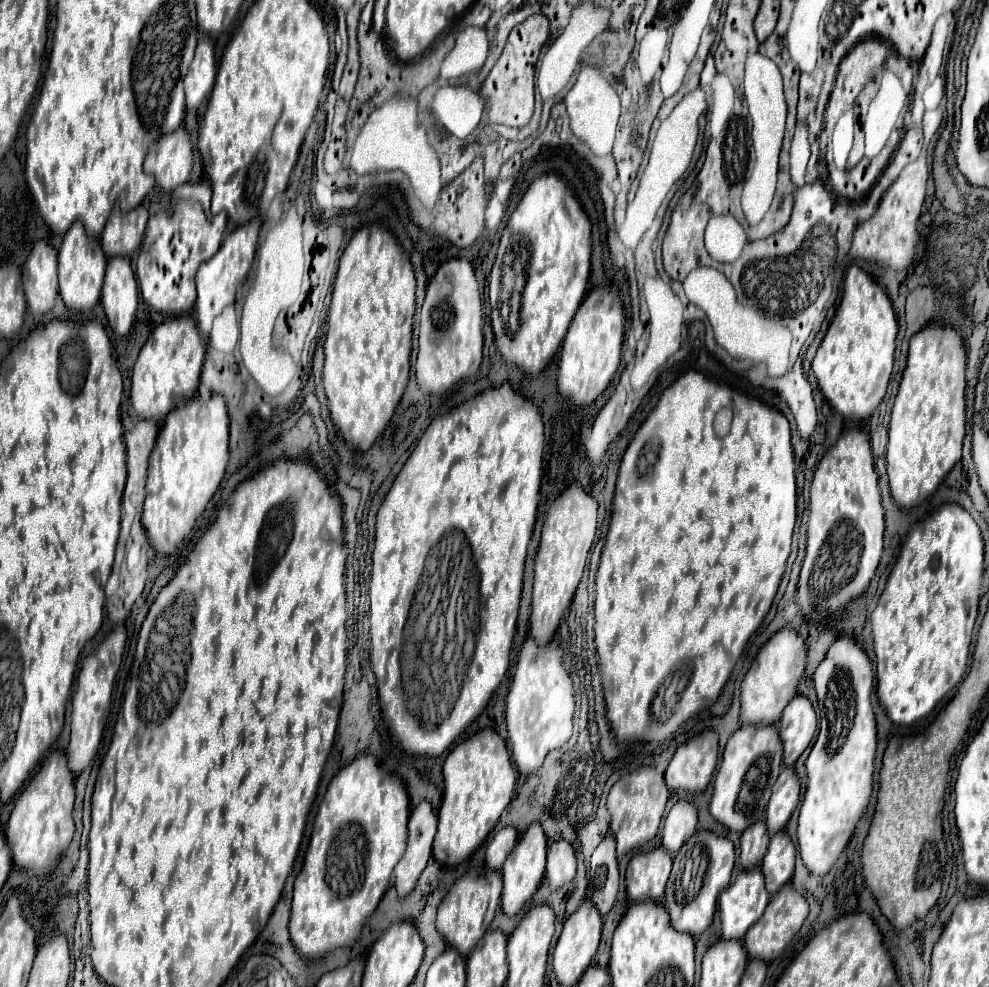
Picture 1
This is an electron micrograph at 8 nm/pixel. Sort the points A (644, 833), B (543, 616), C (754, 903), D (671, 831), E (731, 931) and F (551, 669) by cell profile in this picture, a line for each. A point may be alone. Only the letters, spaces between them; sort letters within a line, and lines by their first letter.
A
B
C E
D
F

